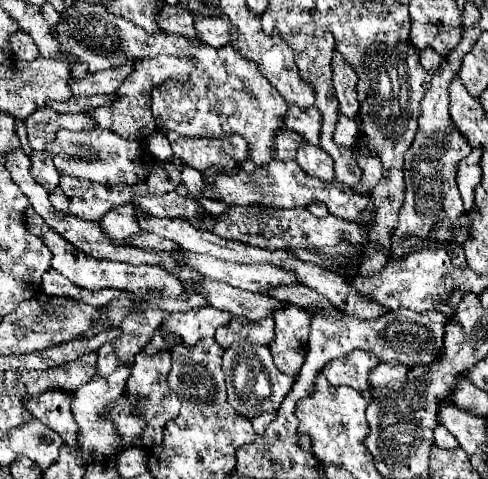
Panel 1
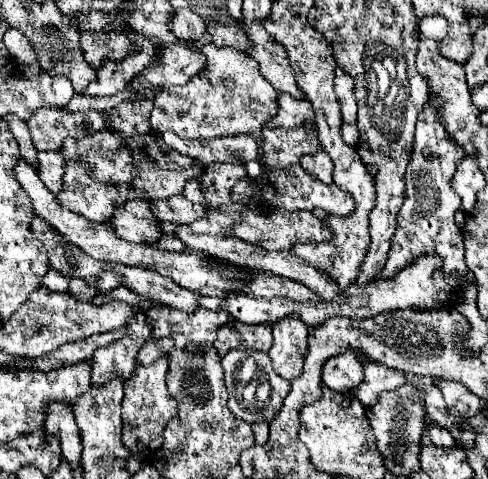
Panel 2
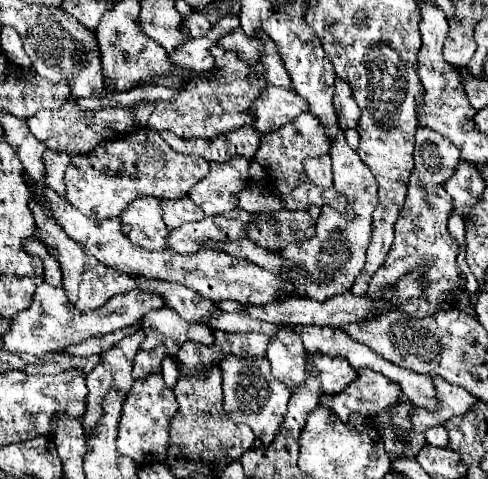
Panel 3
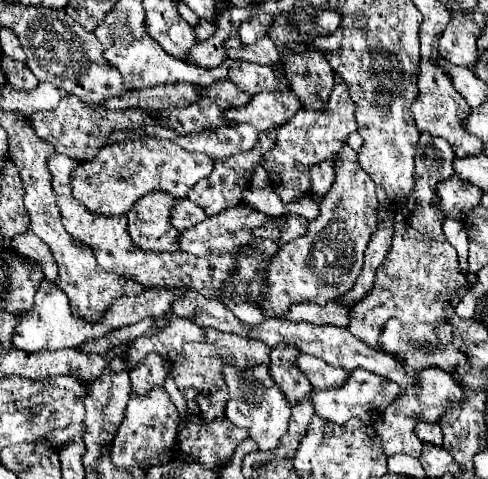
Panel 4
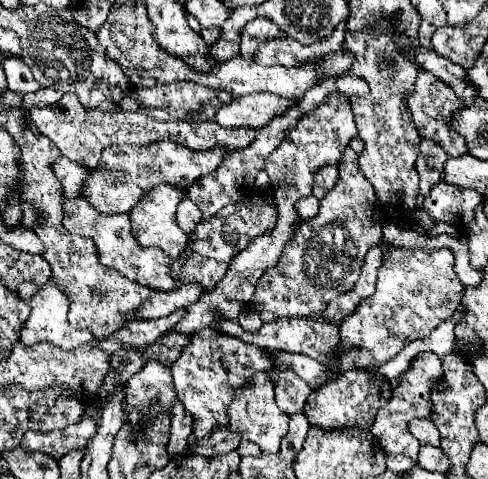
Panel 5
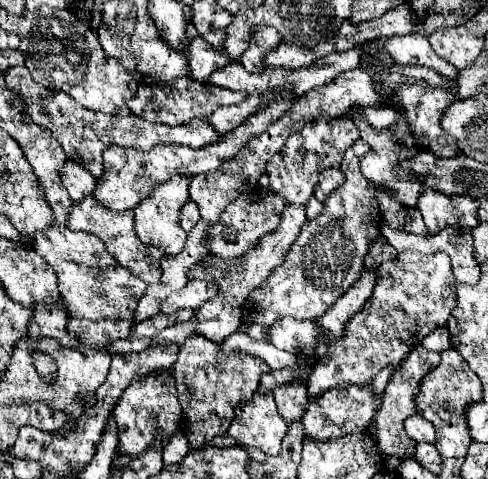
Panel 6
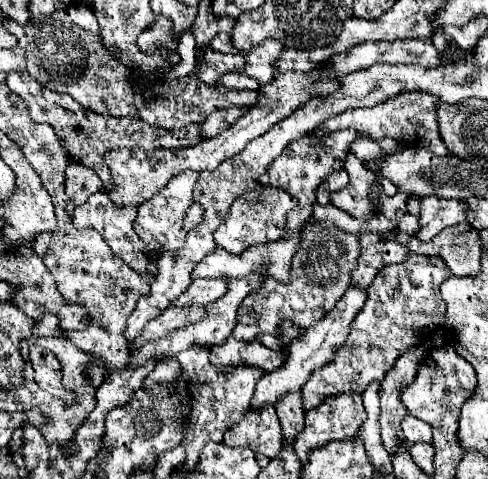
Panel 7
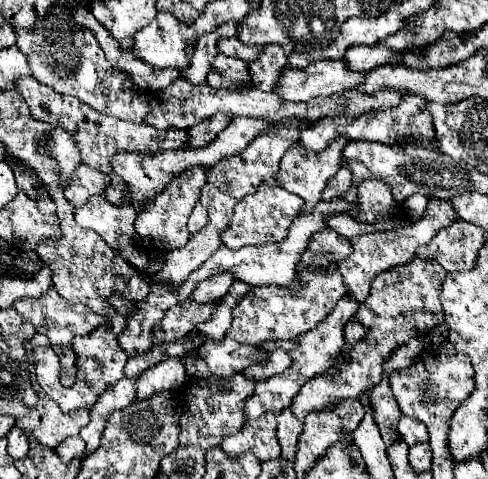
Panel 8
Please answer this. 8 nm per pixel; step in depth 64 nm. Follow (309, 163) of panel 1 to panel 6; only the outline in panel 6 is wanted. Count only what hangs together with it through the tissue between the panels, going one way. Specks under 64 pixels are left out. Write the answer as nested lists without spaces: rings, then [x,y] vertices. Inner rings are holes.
[[[330,168],[330,170],[324,170],[320,174],[320,182],[316,186],[316,192],[314,196],[324,202],[328,198],[328,194],[332,190],[336,190],[340,184],[344,184],[344,172],[340,172],[340,168]]]

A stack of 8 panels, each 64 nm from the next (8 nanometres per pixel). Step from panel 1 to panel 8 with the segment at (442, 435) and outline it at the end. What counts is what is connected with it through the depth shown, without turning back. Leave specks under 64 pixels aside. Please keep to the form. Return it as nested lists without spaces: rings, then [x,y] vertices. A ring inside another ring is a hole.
[[[402,416],[400,422],[398,422],[398,432],[400,432],[400,438],[412,446],[412,444],[418,444],[418,442],[428,442],[428,432],[426,432],[426,426],[414,418],[408,418],[408,416]]]

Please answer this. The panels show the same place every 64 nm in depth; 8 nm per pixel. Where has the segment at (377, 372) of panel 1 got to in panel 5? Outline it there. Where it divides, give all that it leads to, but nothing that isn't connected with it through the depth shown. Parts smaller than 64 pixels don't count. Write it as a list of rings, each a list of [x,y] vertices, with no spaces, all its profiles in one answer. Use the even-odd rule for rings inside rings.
[[[344,372],[336,380],[324,384],[324,388],[314,390],[308,400],[304,414],[308,416],[310,426],[336,430],[336,428],[364,428],[368,430],[374,424],[376,412],[388,402],[390,398],[390,384],[382,382],[378,376],[368,372]]]

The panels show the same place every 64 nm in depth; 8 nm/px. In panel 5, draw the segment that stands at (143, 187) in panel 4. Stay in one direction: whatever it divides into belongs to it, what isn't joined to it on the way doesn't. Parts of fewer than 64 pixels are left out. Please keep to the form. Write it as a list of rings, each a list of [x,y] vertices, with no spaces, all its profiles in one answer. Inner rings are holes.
[[[154,142],[150,146],[108,146],[102,152],[98,168],[84,184],[84,196],[88,202],[104,214],[130,212],[142,194],[150,192],[158,184],[176,184],[180,188],[192,186],[192,182],[208,172],[214,172],[220,162],[230,154],[228,148],[210,148],[208,152],[194,152],[174,142]]]

